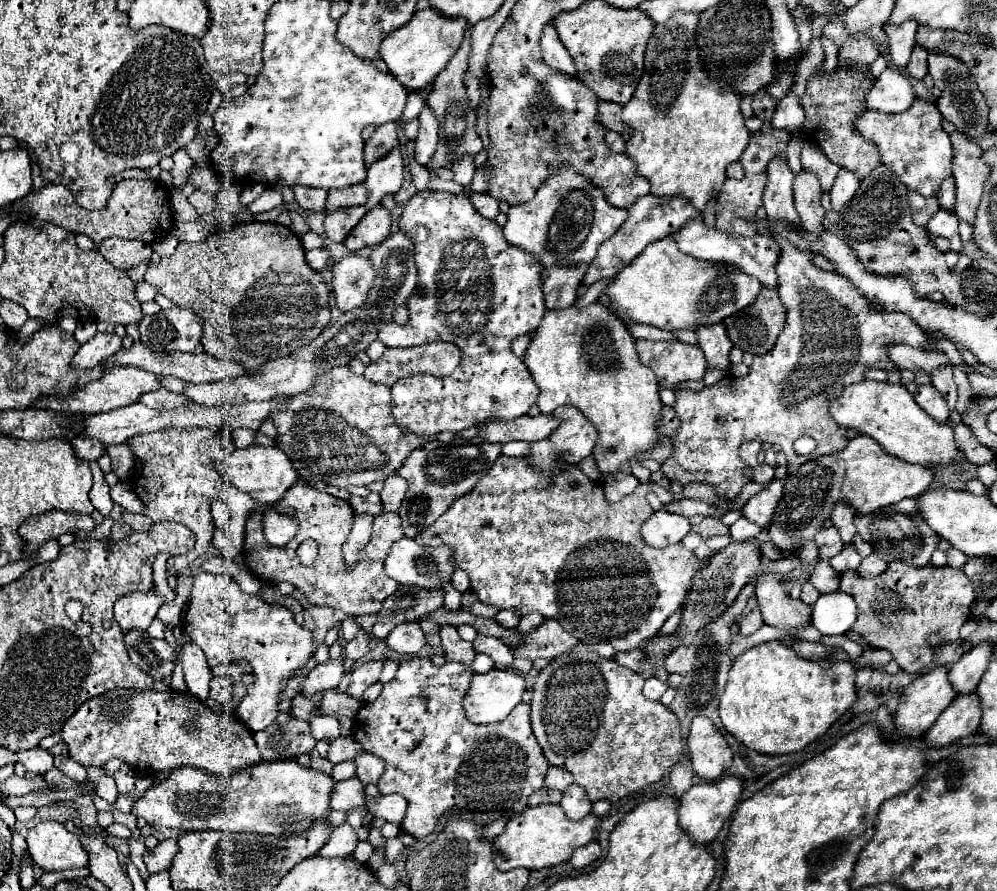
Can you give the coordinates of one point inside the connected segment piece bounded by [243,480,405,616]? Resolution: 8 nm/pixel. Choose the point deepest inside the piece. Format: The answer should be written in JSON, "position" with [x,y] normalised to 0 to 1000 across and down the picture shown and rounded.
{"position":[328,653]}

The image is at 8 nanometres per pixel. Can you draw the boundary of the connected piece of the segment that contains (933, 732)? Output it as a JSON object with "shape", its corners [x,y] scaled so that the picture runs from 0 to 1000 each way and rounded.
{"shape":[[[978,779],[960,781],[952,795],[940,806],[940,810],[926,826],[932,840],[948,840],[972,824],[978,824],[984,810],[982,786]]]}

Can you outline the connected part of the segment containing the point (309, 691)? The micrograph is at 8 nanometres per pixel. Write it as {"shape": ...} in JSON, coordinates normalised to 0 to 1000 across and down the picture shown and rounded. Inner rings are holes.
{"shape":[[[330,741],[326,745],[318,745],[306,761],[306,765],[300,772],[302,781],[314,781],[326,774],[332,774],[340,768],[344,761],[344,743],[342,741]]]}

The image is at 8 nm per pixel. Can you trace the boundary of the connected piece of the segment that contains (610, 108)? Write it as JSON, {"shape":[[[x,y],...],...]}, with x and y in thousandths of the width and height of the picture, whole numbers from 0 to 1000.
{"shape":[[[603,114],[601,117],[601,135],[609,146],[617,146],[617,148],[633,148],[623,135],[623,119],[617,114]]]}

